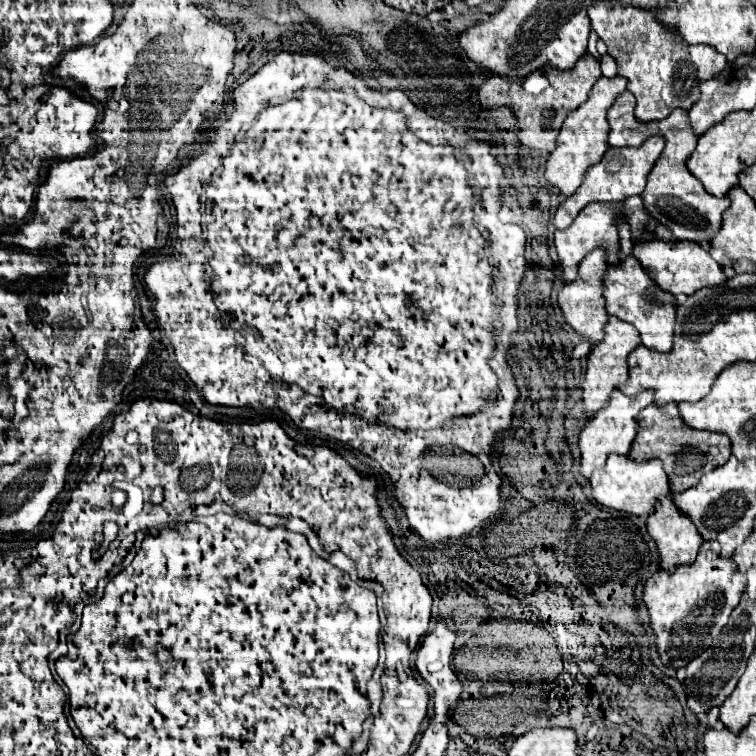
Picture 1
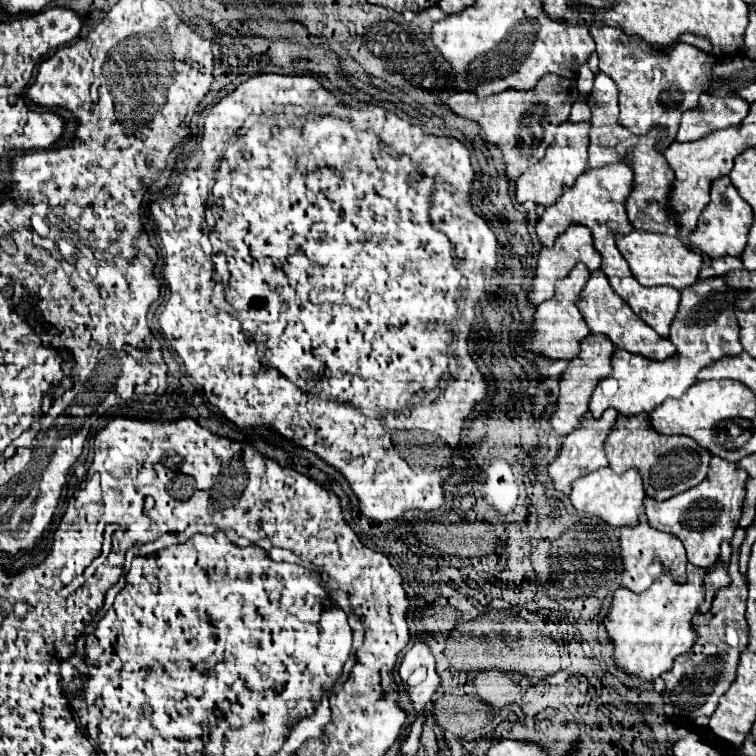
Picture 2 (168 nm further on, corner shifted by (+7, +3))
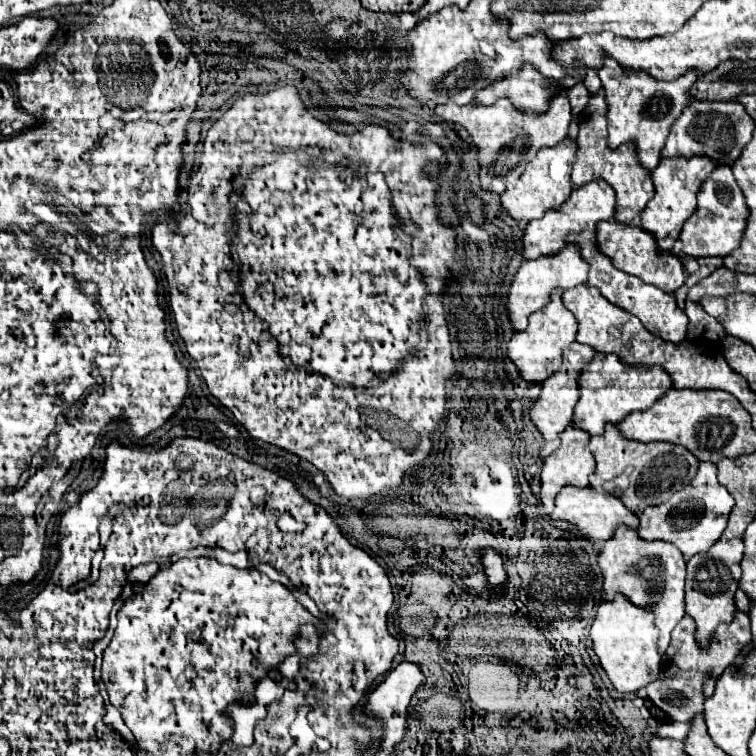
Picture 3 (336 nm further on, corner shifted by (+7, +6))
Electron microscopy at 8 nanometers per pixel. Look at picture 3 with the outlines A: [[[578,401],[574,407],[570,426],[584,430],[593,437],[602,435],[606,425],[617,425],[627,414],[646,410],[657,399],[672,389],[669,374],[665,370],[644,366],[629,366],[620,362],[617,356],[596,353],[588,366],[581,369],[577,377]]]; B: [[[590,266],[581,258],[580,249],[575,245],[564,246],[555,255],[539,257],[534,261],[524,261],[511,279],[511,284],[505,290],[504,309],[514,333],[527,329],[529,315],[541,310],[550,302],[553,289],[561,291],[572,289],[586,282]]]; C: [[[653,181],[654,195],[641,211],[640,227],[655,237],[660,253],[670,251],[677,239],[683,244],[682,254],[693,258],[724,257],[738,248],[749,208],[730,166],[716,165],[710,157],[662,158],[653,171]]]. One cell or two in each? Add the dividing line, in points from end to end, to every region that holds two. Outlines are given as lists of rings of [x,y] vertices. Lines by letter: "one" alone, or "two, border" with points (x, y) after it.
A: one
B: one
C: two, border (718, 165), (698, 187), (696, 208), (682, 225), (677, 235), (678, 238)

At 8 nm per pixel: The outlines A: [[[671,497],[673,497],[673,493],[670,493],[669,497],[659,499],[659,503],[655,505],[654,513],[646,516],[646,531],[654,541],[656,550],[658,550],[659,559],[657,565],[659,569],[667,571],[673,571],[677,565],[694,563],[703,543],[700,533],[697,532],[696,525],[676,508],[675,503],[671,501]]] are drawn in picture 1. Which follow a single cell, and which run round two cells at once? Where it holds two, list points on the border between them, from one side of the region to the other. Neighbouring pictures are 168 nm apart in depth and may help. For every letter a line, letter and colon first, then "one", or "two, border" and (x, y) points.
A: one

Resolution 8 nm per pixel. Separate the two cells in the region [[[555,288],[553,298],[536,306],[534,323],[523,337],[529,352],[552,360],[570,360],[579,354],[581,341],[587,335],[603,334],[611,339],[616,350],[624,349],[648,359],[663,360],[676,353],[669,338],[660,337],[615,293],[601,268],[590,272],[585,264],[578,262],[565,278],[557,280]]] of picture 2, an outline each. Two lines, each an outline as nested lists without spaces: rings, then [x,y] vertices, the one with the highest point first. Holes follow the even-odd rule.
[[[578,262],[565,278],[557,280],[553,298],[536,306],[534,323],[523,337],[526,350],[552,360],[570,360],[579,354],[581,341],[590,334],[590,329],[581,314],[578,300],[581,300],[582,289],[585,288],[590,275],[588,267]]]
[[[601,268],[591,272],[589,281],[585,284],[585,288],[582,289],[582,296],[581,300],[578,300],[578,306],[587,326],[589,326],[590,334],[606,335],[615,344],[616,350],[624,349],[653,360],[672,357],[677,351],[669,338],[660,337],[641,317],[633,313],[629,304],[611,288]]]

